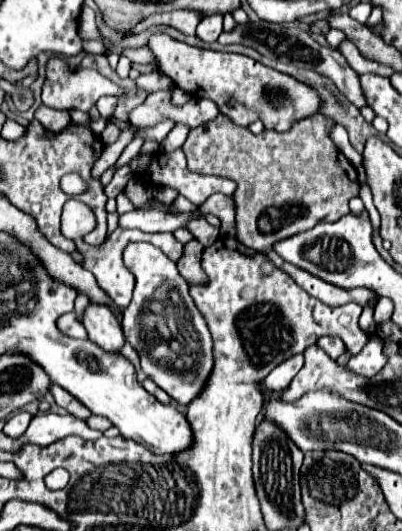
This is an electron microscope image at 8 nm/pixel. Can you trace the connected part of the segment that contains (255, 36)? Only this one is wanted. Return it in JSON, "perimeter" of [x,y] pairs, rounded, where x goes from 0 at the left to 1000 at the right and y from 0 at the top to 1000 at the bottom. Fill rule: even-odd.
{"perimeter":[[[622,40],[617,47],[592,47],[577,62],[552,62],[542,77],[552,85],[562,85],[562,81],[602,81],[602,85],[617,85],[617,89],[647,96],[657,107],[692,111],[701,119],[726,119],[726,122],[751,126],[751,130],[776,130],[776,134],[786,134],[786,137],[826,149],[836,156],[836,164],[866,183],[866,190],[876,190],[891,205],[915,198],[910,183],[900,175],[900,164],[896,164],[896,141],[866,122],[866,115],[856,111],[856,104],[841,92],[801,89],[796,81],[781,77],[781,70],[766,58],[711,55],[701,47],[662,43],[662,40]]]}

